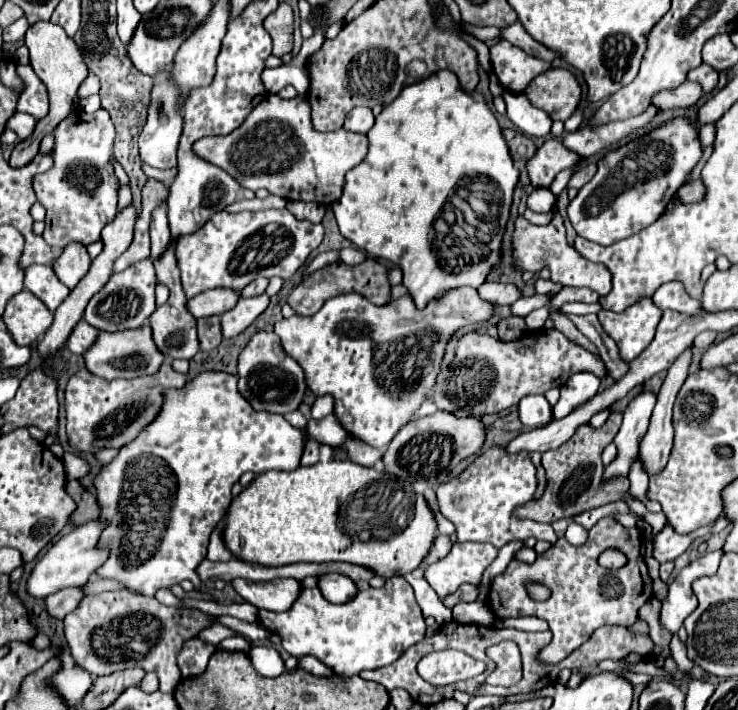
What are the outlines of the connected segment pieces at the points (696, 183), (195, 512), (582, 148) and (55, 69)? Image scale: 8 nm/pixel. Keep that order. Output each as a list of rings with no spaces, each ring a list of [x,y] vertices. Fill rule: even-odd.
[[[695,167],[693,169],[693,183],[691,185],[683,185],[681,189],[679,189],[679,199],[683,201],[683,203],[699,203],[701,199],[703,199],[703,195],[705,195],[705,187],[703,187],[703,181],[701,181],[701,177],[699,177],[699,167]]]
[[[215,369],[197,373],[183,389],[169,389],[163,395],[163,405],[157,417],[139,433],[135,441],[123,445],[119,453],[93,477],[93,487],[97,491],[97,503],[101,509],[99,521],[107,523],[99,539],[99,549],[109,551],[107,561],[97,569],[101,579],[119,581],[127,591],[147,597],[155,597],[161,587],[181,583],[183,579],[191,579],[195,589],[201,589],[195,567],[205,559],[209,535],[223,519],[223,513],[231,503],[233,483],[245,471],[259,475],[269,469],[291,471],[299,467],[303,447],[309,439],[329,447],[339,447],[345,443],[347,433],[335,415],[327,415],[323,421],[311,419],[305,429],[297,429],[289,425],[283,415],[259,413],[251,409],[249,401],[239,393],[237,381],[237,375]],[[155,491],[165,497],[155,497]],[[133,573],[139,573],[141,577],[133,579]]]
[[[653,105],[641,113],[639,117],[631,117],[627,121],[613,121],[609,125],[599,125],[599,127],[579,127],[573,133],[567,133],[563,137],[563,145],[581,157],[593,157],[601,149],[621,141],[623,137],[629,137],[635,129],[643,129],[649,125],[649,121],[657,115],[659,109]]]
[[[37,21],[37,25],[31,25],[27,29],[27,35],[25,35],[25,45],[29,49],[29,57],[31,57],[31,67],[33,71],[39,75],[39,79],[47,85],[47,91],[49,91],[49,113],[47,117],[43,117],[33,135],[27,137],[25,141],[21,141],[13,153],[11,153],[11,159],[9,163],[13,167],[23,167],[27,165],[39,151],[39,143],[41,139],[51,133],[57,123],[61,123],[79,103],[77,99],[77,89],[81,85],[81,81],[87,77],[87,67],[83,63],[83,57],[81,57],[81,51],[79,47],[75,45],[75,41],[71,37],[67,37],[65,29],[59,27],[59,25],[53,25],[51,21]]]

